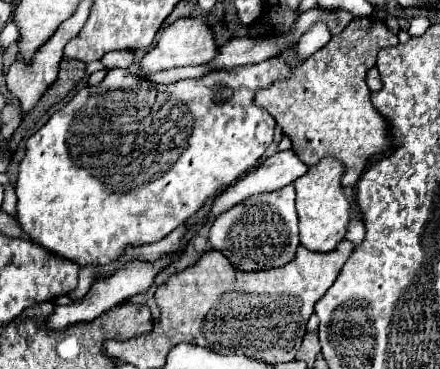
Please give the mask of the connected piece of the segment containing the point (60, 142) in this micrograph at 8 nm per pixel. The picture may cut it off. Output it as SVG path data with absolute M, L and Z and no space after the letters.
M318 22L296 42L294 62L270 58L260 64L214 70L202 78L172 84L156 84L120 68L108 70L98 86L78 90L76 96L60 112L52 114L28 140L26 156L16 176L16 218L22 230L50 252L78 266L110 264L116 262L130 244L142 246L162 240L192 216L218 188L236 180L262 158L264 150L272 144L276 122L264 108L254 104L256 92L278 80L286 80L298 64L326 46L330 38L328 26Z

